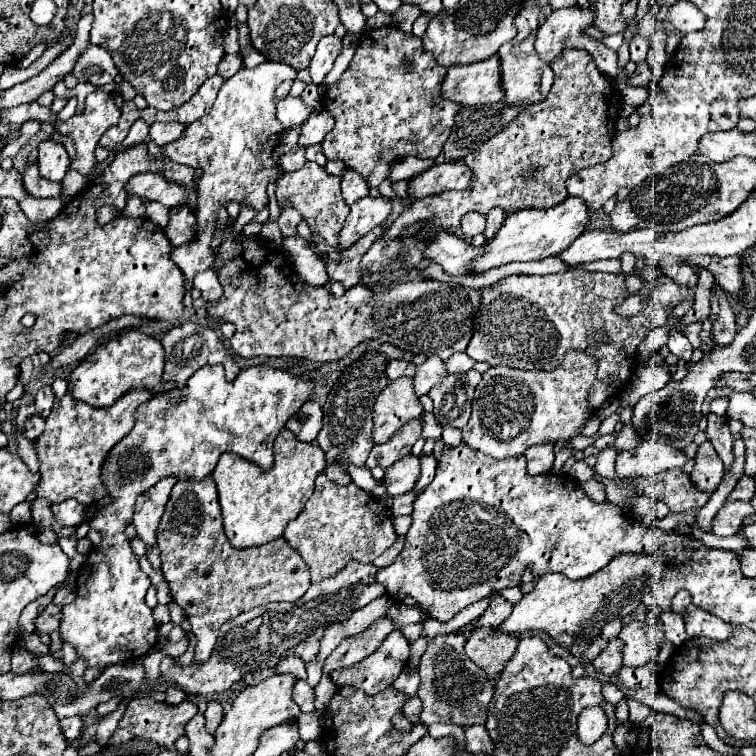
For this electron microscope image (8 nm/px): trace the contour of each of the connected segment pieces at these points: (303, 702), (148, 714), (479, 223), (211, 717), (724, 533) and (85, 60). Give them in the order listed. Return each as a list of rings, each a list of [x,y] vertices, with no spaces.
[[[297,681],[295,687],[293,687],[293,701],[299,705],[301,713],[309,713],[313,711],[313,701],[315,701],[315,695],[313,695],[313,689],[307,685],[307,681]]]
[[[137,697],[129,703],[125,715],[121,717],[115,735],[109,739],[109,745],[119,747],[123,743],[129,743],[133,739],[145,739],[145,741],[153,741],[161,747],[173,747],[175,741],[185,735],[185,725],[189,723],[189,719],[197,713],[197,705],[191,701],[183,701],[179,705],[169,705],[169,703],[157,703],[149,697]]]
[[[471,213],[471,215],[463,217],[463,221],[461,221],[461,235],[465,239],[473,239],[475,235],[479,235],[483,231],[485,231],[485,215]]]
[[[215,699],[209,701],[209,707],[207,707],[207,711],[205,711],[205,719],[207,719],[207,723],[205,723],[207,731],[215,733],[215,729],[217,729],[219,723],[223,721],[223,707],[221,707],[219,701],[215,701]]]
[[[727,501],[715,515],[713,519],[713,533],[719,537],[729,537],[741,531],[743,519],[747,515],[753,515],[753,505],[743,503],[743,501]]]
[[[93,43],[79,55],[75,69],[73,69],[73,75],[77,77],[77,81],[93,83],[97,87],[113,83],[117,73],[119,71],[117,71],[111,55],[107,53],[107,49],[93,45]]]

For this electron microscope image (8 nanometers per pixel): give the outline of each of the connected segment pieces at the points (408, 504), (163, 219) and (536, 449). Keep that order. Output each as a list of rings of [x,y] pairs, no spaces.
[[[409,491],[409,493],[403,493],[399,497],[393,499],[393,505],[391,505],[391,513],[397,517],[397,515],[411,515],[413,511],[413,499],[415,499],[415,491]]]
[[[142,199],[146,208],[145,217],[155,223],[158,227],[164,228],[169,220],[168,208],[157,202],[150,202]]]
[[[547,441],[547,443],[539,443],[533,445],[525,451],[527,457],[527,469],[531,471],[531,475],[539,475],[539,473],[549,473],[553,469],[553,459],[555,459],[555,451],[553,451],[555,443]]]

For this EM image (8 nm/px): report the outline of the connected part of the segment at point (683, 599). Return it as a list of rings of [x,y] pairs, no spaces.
[[[681,591],[675,599],[673,599],[673,611],[677,611],[679,615],[685,615],[685,611],[687,611],[687,607],[691,605],[691,597],[687,595],[687,591]]]

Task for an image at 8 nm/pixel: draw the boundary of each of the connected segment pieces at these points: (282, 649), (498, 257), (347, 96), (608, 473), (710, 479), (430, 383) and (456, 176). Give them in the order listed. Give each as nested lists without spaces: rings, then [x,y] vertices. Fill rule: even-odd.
[[[349,563],[339,575],[313,583],[299,603],[269,603],[267,607],[245,611],[221,627],[213,655],[207,663],[179,667],[171,657],[165,657],[161,661],[161,681],[165,685],[179,685],[185,693],[207,697],[227,691],[233,683],[241,681],[245,673],[275,667],[289,655],[299,655],[305,663],[315,661],[319,639],[329,625],[347,621],[355,609],[365,607],[385,593],[385,587],[377,583],[375,575],[377,567],[373,563]]]
[[[567,197],[561,205],[551,209],[523,209],[511,213],[503,221],[497,235],[485,243],[485,251],[469,263],[469,273],[485,273],[513,261],[537,261],[551,257],[555,251],[569,247],[587,227],[587,207],[583,207],[583,201],[575,197]]]
[[[391,25],[365,31],[357,41],[357,49],[347,71],[323,93],[323,105],[335,119],[335,127],[321,143],[325,157],[343,161],[371,187],[379,187],[381,181],[389,179],[391,165],[397,159],[411,155],[419,159],[435,159],[441,153],[443,143],[455,123],[455,115],[461,109],[461,105],[441,97],[443,77],[445,67],[439,67],[433,55],[423,51],[421,39],[413,33],[405,33]]]
[[[587,447],[587,455],[597,455],[597,465],[595,465],[595,471],[603,477],[609,477],[609,479],[615,479],[615,457],[617,457],[617,451],[607,447],[603,451],[597,451],[595,447]]]
[[[705,441],[697,449],[695,469],[691,471],[689,477],[691,477],[691,483],[695,487],[699,487],[701,491],[713,493],[719,487],[719,481],[721,481],[721,459],[719,459],[717,451],[713,449],[713,445],[709,441]]]
[[[429,357],[423,365],[417,367],[417,373],[413,377],[415,395],[421,397],[421,395],[429,393],[437,383],[443,381],[443,375],[447,375],[443,361],[439,357]]]
[[[443,163],[433,165],[427,171],[409,179],[407,193],[413,199],[423,199],[429,195],[439,195],[443,191],[461,191],[471,181],[471,171],[467,171],[465,163]]]

